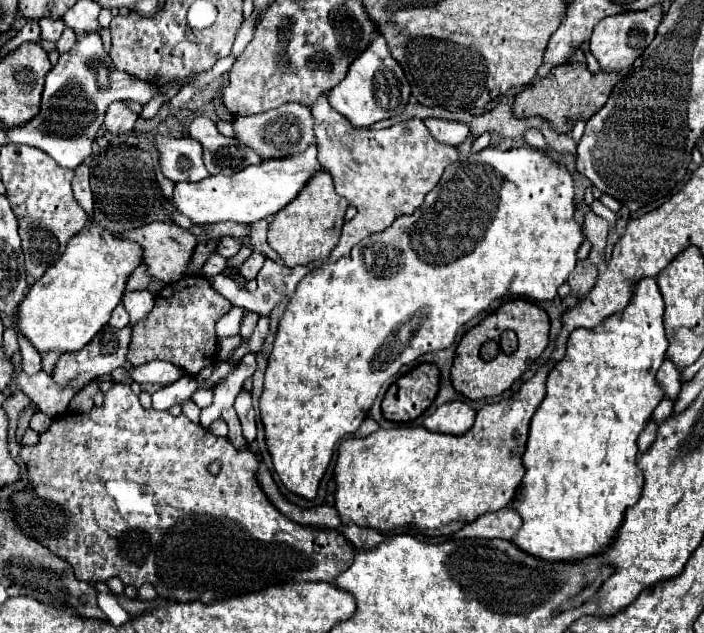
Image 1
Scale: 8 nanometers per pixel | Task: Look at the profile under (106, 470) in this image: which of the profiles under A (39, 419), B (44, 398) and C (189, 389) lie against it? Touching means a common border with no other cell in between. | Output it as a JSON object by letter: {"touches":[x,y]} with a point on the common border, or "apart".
{"A":{"touches":[48,427]},"B":{"touches":[59,415]},"C":{"touches":[159,409]}}

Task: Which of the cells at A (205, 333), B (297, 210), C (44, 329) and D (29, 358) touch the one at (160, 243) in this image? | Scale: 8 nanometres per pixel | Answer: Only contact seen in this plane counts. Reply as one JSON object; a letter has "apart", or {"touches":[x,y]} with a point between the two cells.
{"A":{"touches":[175,281]},"B":"apart","C":{"touches":[132,241]},"D":"apart"}

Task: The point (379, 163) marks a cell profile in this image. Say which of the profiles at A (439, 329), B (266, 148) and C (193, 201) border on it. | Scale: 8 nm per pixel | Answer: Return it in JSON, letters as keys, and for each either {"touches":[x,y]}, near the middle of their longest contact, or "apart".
{"A":{"touches":[396,216]},"B":{"touches":[313,124]},"C":{"touches":[317,156]}}

